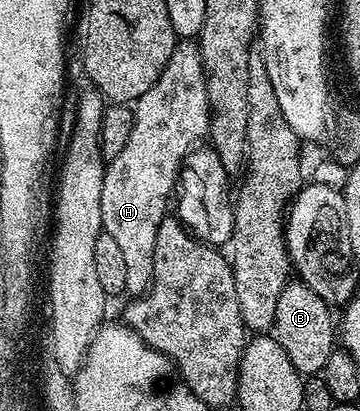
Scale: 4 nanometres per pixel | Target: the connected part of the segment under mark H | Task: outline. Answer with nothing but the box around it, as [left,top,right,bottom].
[100,40,210,296]

